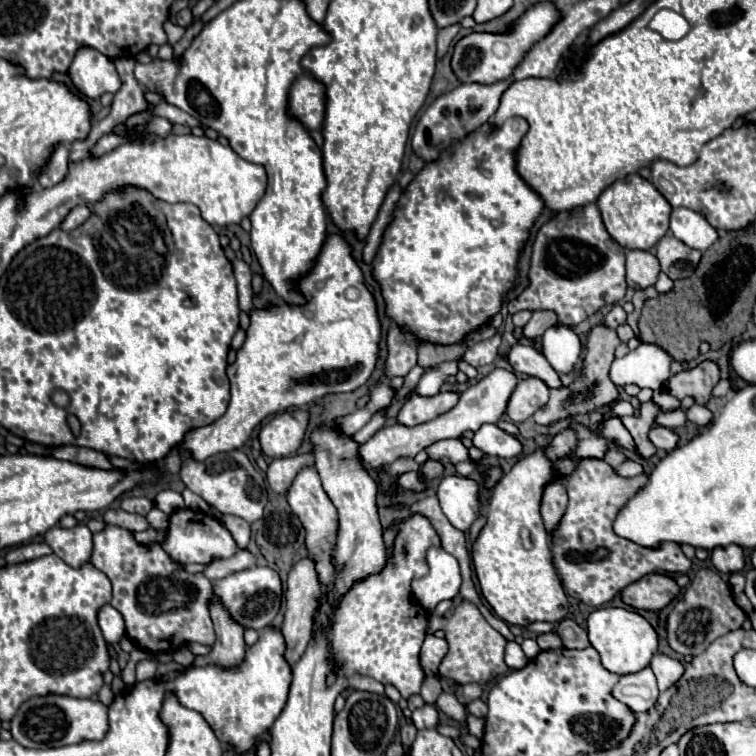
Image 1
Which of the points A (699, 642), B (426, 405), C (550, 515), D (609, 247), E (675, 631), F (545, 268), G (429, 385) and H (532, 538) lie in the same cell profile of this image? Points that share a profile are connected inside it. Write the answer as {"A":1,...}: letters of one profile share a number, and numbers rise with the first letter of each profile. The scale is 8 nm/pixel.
{"A":1,"B":2,"C":3,"D":4,"E":1,"F":4,"G":5,"H":6}

